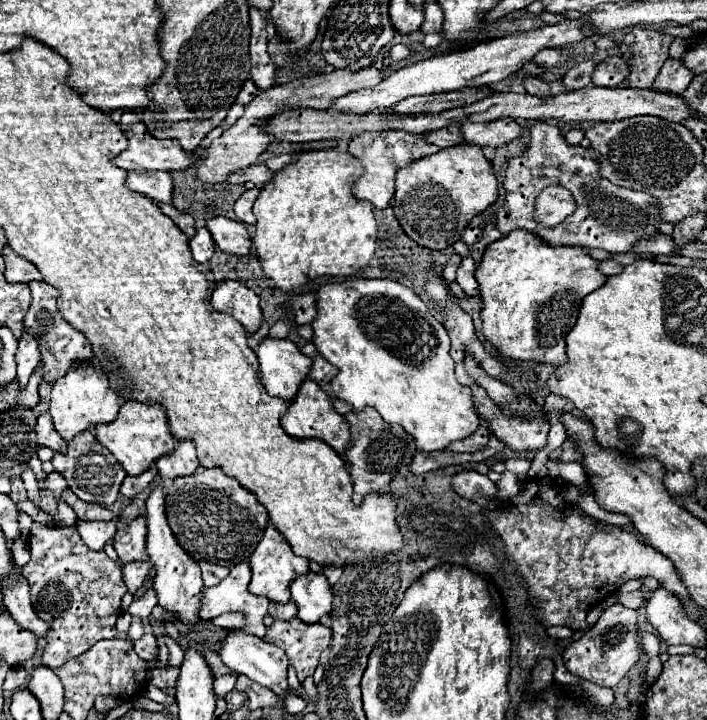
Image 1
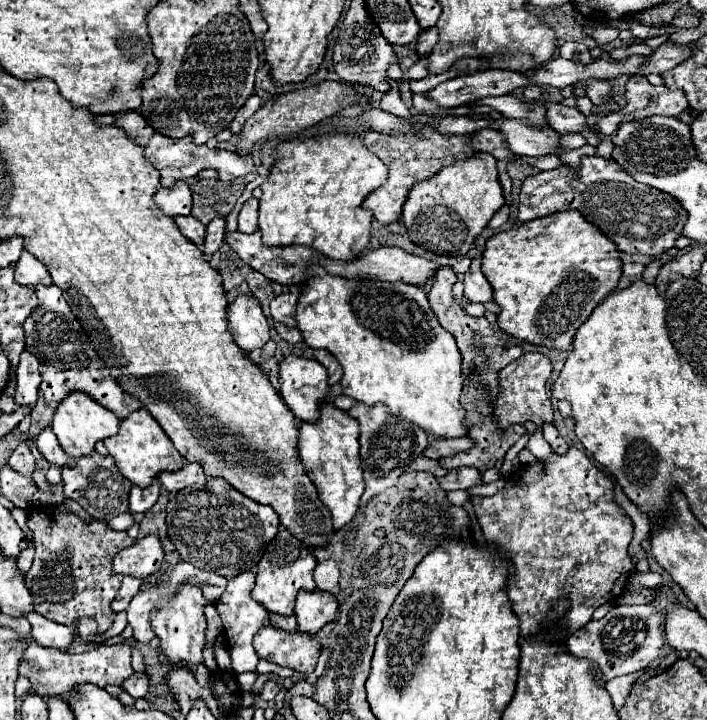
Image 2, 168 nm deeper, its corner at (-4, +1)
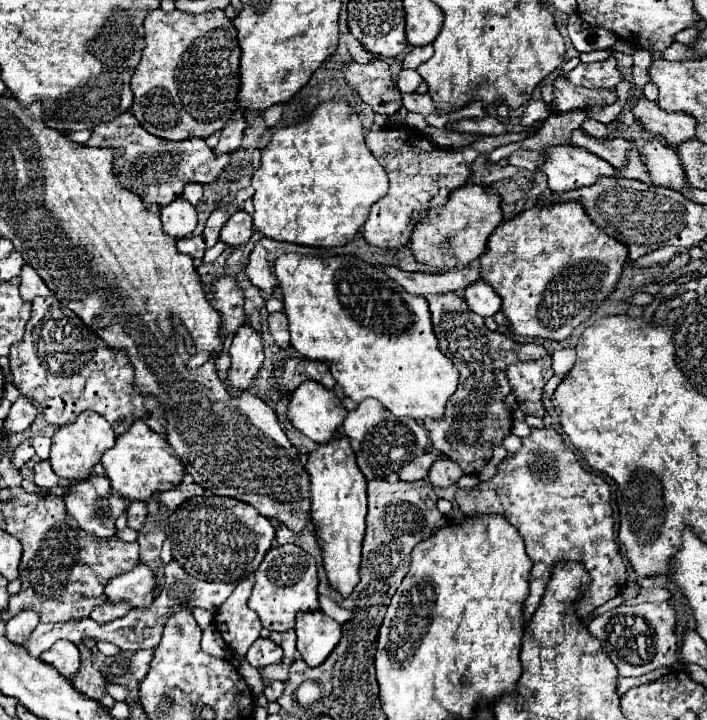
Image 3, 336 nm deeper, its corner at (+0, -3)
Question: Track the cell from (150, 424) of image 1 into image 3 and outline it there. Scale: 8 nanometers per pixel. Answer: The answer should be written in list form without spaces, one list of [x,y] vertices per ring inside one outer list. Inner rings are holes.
[[[140,419],[134,421],[126,433],[116,437],[114,447],[104,451],[102,465],[112,481],[114,491],[126,497],[128,501],[146,501],[156,491],[180,485],[184,477],[182,461],[174,455],[174,449],[166,443],[166,439],[160,433],[152,431]]]

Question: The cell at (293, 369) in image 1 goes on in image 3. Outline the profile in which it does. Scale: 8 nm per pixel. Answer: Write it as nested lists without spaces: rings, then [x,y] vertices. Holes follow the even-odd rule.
[[[306,379],[288,395],[288,419],[290,419],[290,423],[316,443],[330,441],[332,435],[336,433],[336,429],[342,425],[344,417],[346,417],[346,409],[342,407],[336,393],[328,391],[318,381]]]

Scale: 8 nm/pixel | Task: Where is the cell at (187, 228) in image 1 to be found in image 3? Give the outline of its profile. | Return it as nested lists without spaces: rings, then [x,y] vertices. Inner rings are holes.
[[[188,235],[188,237],[178,239],[178,251],[186,253],[186,255],[192,255],[194,259],[202,259],[204,251],[206,251],[204,237],[200,237],[200,235]]]

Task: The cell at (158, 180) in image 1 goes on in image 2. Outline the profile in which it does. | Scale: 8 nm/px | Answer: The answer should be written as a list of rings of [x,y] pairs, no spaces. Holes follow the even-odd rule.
[[[178,181],[174,187],[162,187],[154,195],[158,207],[164,211],[168,217],[178,217],[178,215],[190,215],[192,209],[192,191],[184,181]]]

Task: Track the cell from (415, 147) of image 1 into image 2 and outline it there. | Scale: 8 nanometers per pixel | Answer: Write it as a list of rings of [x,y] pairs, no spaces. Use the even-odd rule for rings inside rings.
[[[424,129],[416,133],[398,133],[398,135],[382,135],[378,131],[366,131],[364,145],[374,155],[378,155],[380,161],[390,171],[388,181],[380,189],[376,189],[370,197],[366,197],[362,203],[362,207],[370,209],[374,213],[374,219],[382,225],[390,225],[400,219],[402,205],[408,199],[408,191],[410,187],[414,187],[414,183],[434,177],[436,171],[448,167],[454,161],[462,161],[476,155],[472,147],[472,135],[444,135],[434,129]]]

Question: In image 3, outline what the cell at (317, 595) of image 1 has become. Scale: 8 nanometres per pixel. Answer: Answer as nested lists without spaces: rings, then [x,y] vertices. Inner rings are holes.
[[[300,611],[294,631],[298,635],[298,651],[310,667],[320,665],[342,635],[340,623],[322,611]]]

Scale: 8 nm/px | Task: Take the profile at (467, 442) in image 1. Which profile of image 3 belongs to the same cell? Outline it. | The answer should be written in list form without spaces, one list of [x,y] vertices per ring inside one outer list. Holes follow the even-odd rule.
[[[424,453],[420,457],[416,457],[412,463],[408,463],[406,467],[400,469],[400,479],[402,481],[418,481],[418,479],[424,479],[426,473],[430,471],[432,463],[434,463],[436,455],[434,453]]]

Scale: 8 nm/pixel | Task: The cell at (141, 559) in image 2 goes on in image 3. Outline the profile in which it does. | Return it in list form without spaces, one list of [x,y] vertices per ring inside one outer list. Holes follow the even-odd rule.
[[[140,561],[130,571],[108,579],[104,593],[108,599],[126,599],[132,607],[148,607],[154,599],[154,585],[154,571]]]

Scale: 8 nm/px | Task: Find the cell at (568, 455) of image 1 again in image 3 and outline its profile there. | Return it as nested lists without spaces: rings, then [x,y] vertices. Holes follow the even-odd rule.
[[[532,429],[532,433],[522,439],[522,449],[514,457],[506,457],[498,465],[498,473],[490,481],[480,483],[472,491],[458,489],[456,491],[456,503],[466,517],[504,515],[522,535],[522,539],[526,543],[526,553],[534,563],[534,567],[530,571],[530,593],[524,601],[526,623],[532,619],[534,611],[538,609],[542,595],[544,595],[544,589],[546,589],[546,583],[548,583],[552,569],[558,561],[578,561],[590,573],[592,581],[590,581],[584,597],[578,601],[578,615],[582,619],[588,617],[596,607],[614,599],[626,585],[628,571],[626,571],[626,565],[622,561],[622,553],[620,553],[620,547],[616,543],[616,537],[614,537],[610,487],[600,475],[586,471],[578,463],[576,455],[572,455],[572,449],[568,449],[568,445],[564,443],[564,437],[554,429]]]

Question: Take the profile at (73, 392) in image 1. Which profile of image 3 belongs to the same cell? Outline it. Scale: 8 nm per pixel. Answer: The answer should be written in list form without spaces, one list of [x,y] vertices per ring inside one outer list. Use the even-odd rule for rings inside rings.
[[[84,411],[76,417],[74,423],[66,423],[66,425],[58,427],[58,431],[54,433],[50,463],[60,477],[66,477],[70,481],[78,481],[78,479],[90,475],[92,467],[100,461],[102,453],[110,445],[114,445],[114,441],[116,441],[116,435],[114,435],[110,423],[94,411]]]

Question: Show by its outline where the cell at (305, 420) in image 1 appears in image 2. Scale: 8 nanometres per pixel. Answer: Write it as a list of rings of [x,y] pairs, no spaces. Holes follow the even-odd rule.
[[[322,405],[318,423],[302,423],[298,451],[310,479],[318,489],[322,503],[328,507],[332,515],[334,531],[348,527],[348,523],[358,513],[358,503],[364,491],[358,445],[358,421],[354,421],[346,411],[340,411],[334,405]]]

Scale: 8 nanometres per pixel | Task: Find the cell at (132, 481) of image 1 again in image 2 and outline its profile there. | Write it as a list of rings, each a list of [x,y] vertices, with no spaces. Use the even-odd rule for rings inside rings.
[[[154,479],[154,483],[150,487],[146,487],[146,489],[132,487],[132,491],[130,491],[130,511],[132,513],[146,513],[146,511],[150,511],[150,507],[158,499],[158,491],[160,491],[158,479]]]

